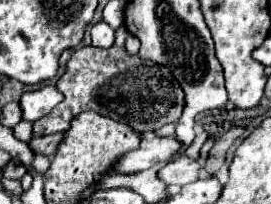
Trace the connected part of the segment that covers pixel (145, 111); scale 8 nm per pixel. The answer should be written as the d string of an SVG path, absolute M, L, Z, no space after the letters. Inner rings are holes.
M120 26L116 30L116 42L108 48L78 48L74 50L66 72L60 76L56 88L64 94L64 100L46 116L32 124L34 136L46 136L56 132L66 132L70 120L84 110L98 112L106 118L126 122L138 134L158 130L160 126L172 122L176 124L184 110L184 92L172 72L166 66L144 60L140 56L130 56L124 48L128 30Z

